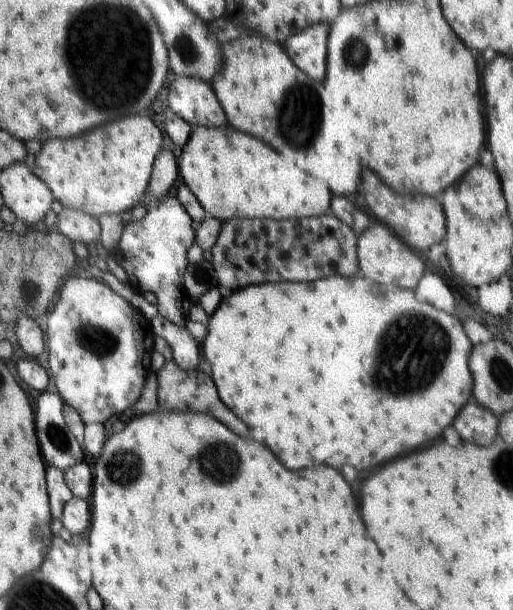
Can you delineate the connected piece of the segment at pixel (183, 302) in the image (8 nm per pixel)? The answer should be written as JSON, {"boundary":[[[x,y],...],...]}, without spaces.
{"boundary":[[[165,195],[161,202],[148,208],[143,218],[126,222],[114,254],[117,264],[127,273],[128,285],[139,293],[149,291],[155,294],[158,313],[179,326],[187,325],[189,310],[197,302],[183,286],[183,275],[189,266],[187,250],[194,242],[195,225],[178,197]]]}

